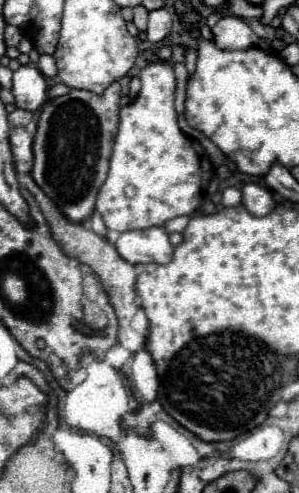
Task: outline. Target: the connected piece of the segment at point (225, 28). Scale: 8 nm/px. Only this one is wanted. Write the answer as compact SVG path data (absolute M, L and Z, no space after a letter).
M224 16L214 28L214 44L220 50L248 50L258 44L258 36L252 32L252 28L238 16Z

